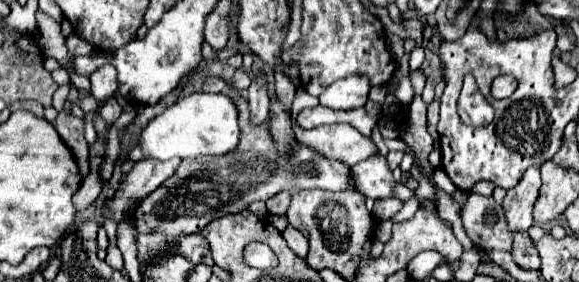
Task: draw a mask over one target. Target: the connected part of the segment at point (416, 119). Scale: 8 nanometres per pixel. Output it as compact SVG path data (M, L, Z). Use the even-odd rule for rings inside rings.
M419 69L411 73L410 80L414 89L414 100L410 104L408 120L400 126L400 138L416 152L422 168L426 172L432 172L434 168L428 164L428 154L434 148L434 142L430 132L426 130L426 104L421 98L426 81L424 71Z

